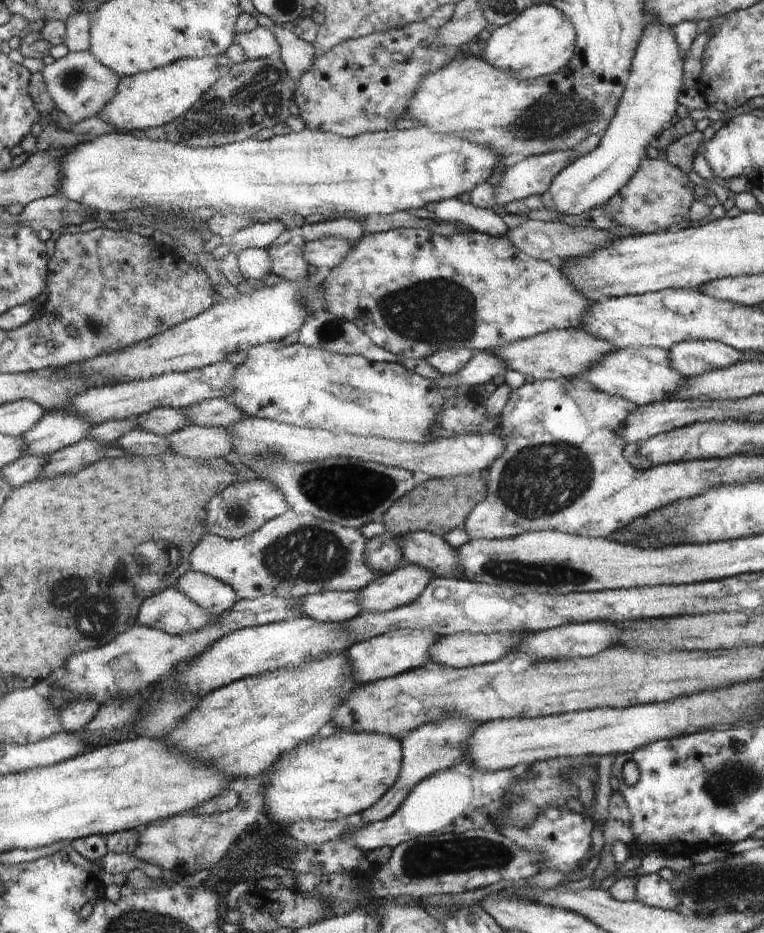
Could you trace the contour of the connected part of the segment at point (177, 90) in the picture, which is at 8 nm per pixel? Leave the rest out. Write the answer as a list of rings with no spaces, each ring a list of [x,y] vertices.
[[[216,57],[186,58],[152,72],[124,76],[121,78],[117,98],[114,98],[102,116],[118,130],[126,129],[130,133],[134,130],[156,130],[167,126],[190,113],[190,110],[193,110],[194,106],[197,106],[197,103],[217,85],[223,76],[218,68],[220,66]]]

